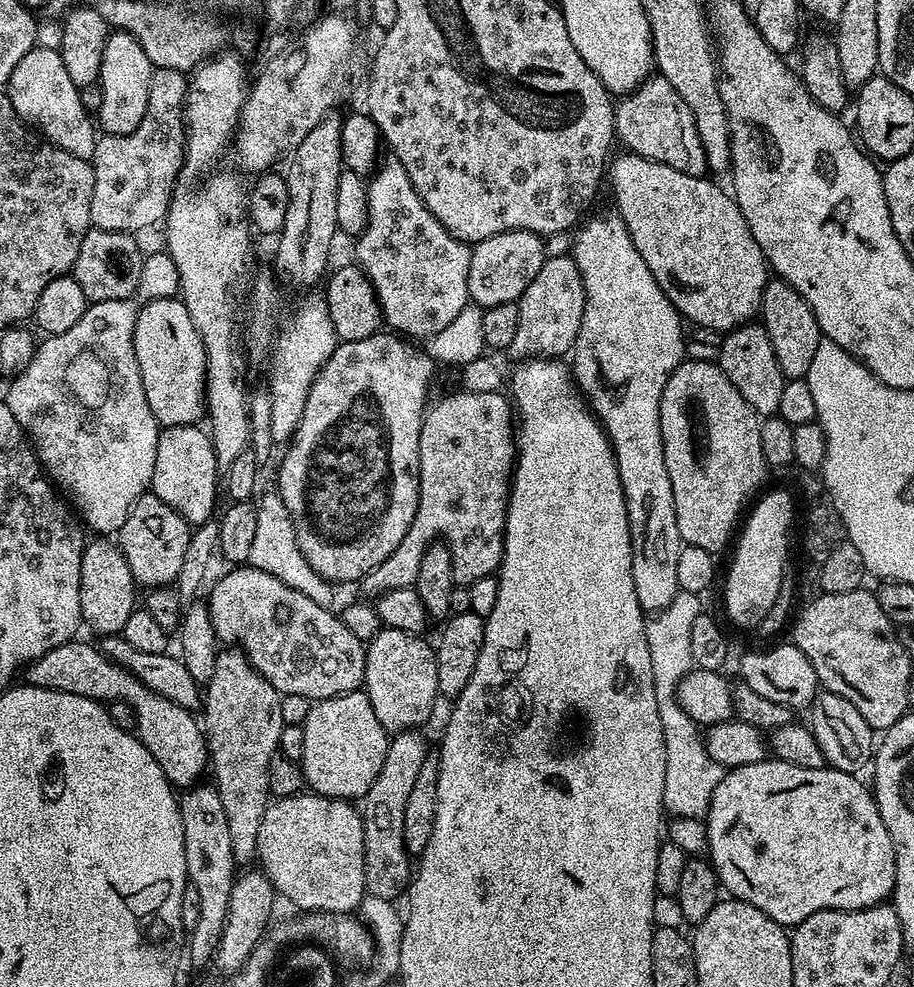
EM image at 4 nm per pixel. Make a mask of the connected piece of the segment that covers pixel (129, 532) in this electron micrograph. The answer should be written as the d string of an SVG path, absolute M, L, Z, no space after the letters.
M145 494L138 498L138 502L134 502L126 522L119 530L118 543L130 566L130 574L134 574L141 589L162 588L176 581L193 531L193 525L188 524L186 518L178 514L178 510L166 506L162 498Z

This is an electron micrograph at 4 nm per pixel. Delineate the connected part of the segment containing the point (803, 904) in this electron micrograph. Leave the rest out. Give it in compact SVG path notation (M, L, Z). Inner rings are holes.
M765 758L731 769L731 779L724 779L714 790L710 798L708 815L706 817L706 827L708 830L708 850L707 859L720 879L721 889L729 897L745 900L750 906L762 910L774 922L785 926L795 926L801 924L810 914L823 912L824 909L838 910L839 912L857 912L863 908L872 908L876 904L885 903L892 895L892 887L896 881L896 863L894 862L894 846L890 834L880 817L880 811L876 805L876 797L873 789L867 783L864 784L859 779L859 775L850 772L839 772L836 768L827 766L822 768L803 768L794 766L785 760L775 758Z

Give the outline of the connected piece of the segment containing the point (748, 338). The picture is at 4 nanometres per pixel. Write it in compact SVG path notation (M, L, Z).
M749 322L729 331L720 344L720 368L734 382L734 390L750 402L757 416L775 416L778 413L778 401L782 399L784 375L774 358L774 346L770 346L770 334L766 334L763 323Z

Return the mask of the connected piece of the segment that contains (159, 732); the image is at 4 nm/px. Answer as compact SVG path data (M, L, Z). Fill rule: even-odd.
M73 638L67 640L62 646L54 646L54 650L46 650L46 654L42 654L42 658L38 658L33 664L28 665L26 669L27 683L33 684L36 688L62 690L66 694L78 694L82 698L101 702L125 700L136 715L135 735L140 737L146 750L150 750L150 754L154 754L154 762L158 762L158 766L162 766L162 774L166 774L166 778L177 789L187 790L193 787L203 777L200 775L204 770L206 772L210 764L208 743L205 740L201 721L197 717L195 720L192 717L195 715L189 709L170 702L170 698L162 698L162 694L154 694L154 690L147 688L141 680L136 680L134 674L127 672L121 664L114 663L97 645L95 648L94 645L87 644L86 641L80 639Z

